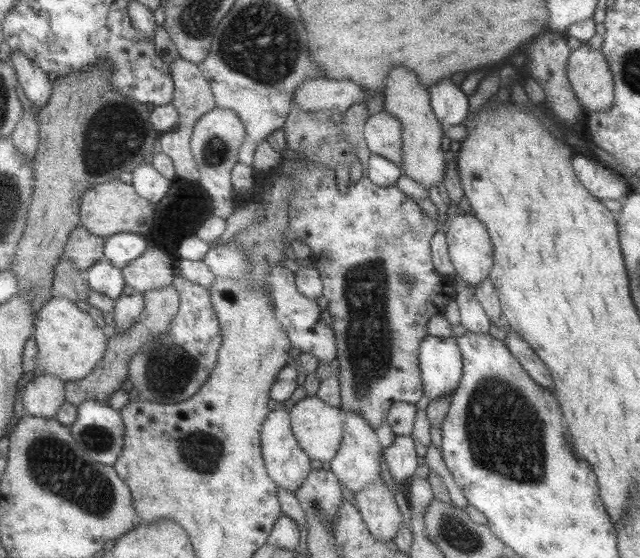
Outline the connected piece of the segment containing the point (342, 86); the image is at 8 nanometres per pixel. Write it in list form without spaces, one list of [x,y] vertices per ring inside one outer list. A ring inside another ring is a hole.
[[[307,79],[295,90],[293,105],[305,111],[333,109],[345,111],[353,103],[363,101],[365,91],[347,79]]]

